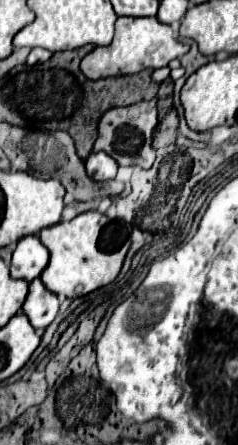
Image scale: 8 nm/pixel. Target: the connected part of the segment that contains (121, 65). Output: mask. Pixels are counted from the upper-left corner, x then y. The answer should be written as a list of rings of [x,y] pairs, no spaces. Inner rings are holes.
[[[118,18],[116,20],[116,34],[112,44],[98,46],[90,54],[82,58],[80,70],[90,80],[100,78],[112,78],[112,76],[124,76],[124,74],[136,74],[146,68],[162,68],[168,66],[170,60],[180,58],[186,54],[186,46],[174,36],[172,28],[168,24],[158,22],[156,18]]]

